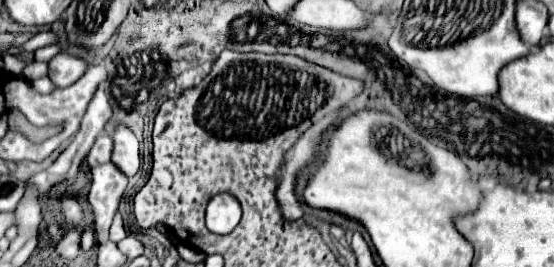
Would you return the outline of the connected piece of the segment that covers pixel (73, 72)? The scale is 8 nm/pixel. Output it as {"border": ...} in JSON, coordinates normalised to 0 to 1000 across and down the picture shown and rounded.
{"border":[[[103,202],[88,232],[88,292],[99,315],[99,330],[121,330],[150,285],[153,255],[157,240],[146,217],[132,217],[125,202]]]}

